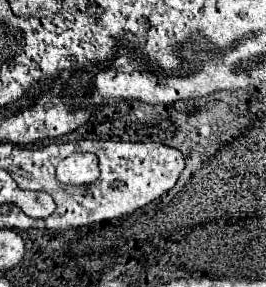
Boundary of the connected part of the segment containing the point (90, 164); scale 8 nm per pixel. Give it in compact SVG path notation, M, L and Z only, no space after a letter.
M83 153L83 155L71 155L67 159L63 159L63 163L59 163L59 171L57 171L57 179L61 183L93 183L99 177L99 167L97 167L97 159L91 153Z

